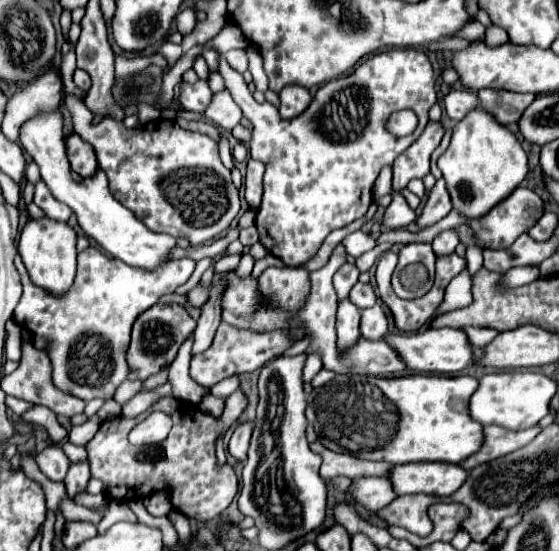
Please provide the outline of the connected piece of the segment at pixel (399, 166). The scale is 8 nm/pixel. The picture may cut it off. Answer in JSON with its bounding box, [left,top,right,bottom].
[393,121,443,191]

